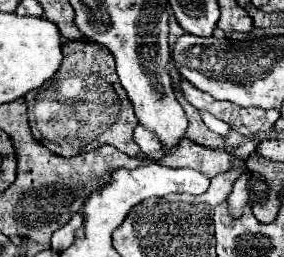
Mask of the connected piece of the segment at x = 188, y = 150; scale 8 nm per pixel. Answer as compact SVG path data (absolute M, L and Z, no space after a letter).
M183 138L177 148L165 152L165 160L157 160L157 162L171 168L195 168L207 178L213 178L233 168L237 158L233 158L233 150L223 150L223 152L209 150L205 146L197 146L195 142Z

